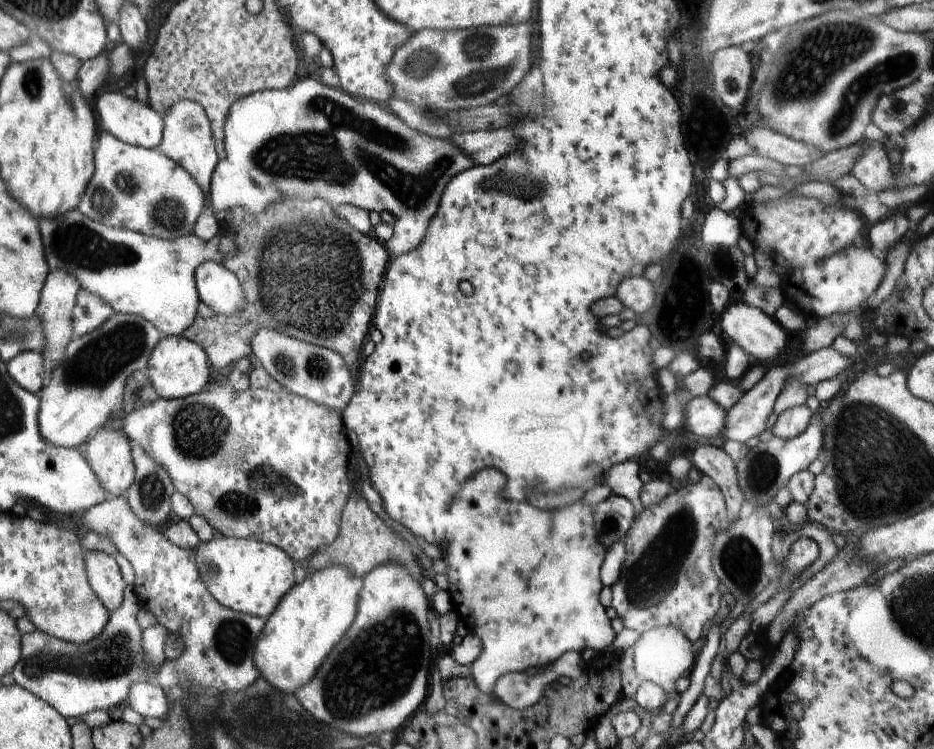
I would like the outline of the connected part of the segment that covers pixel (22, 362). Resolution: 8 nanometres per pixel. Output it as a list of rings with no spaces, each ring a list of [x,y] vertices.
[[[26,351],[9,360],[10,376],[28,392],[39,395],[46,383],[47,372],[43,356],[40,353]]]

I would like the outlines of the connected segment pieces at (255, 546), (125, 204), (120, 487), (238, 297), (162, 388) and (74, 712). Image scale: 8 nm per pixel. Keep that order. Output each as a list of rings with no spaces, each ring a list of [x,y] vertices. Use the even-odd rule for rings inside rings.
[[[222,537],[200,542],[195,551],[195,563],[208,592],[226,608],[267,619],[276,610],[280,599],[295,585],[296,563],[277,546],[254,539]]]
[[[102,131],[96,150],[97,172],[77,208],[90,220],[110,228],[131,229],[162,240],[193,235],[194,224],[204,210],[210,210],[216,222],[226,229],[232,213],[215,209],[201,184],[182,166],[168,158],[158,147],[147,149],[129,145]]]
[[[106,424],[92,434],[92,438],[83,445],[83,452],[93,471],[97,474],[102,486],[109,492],[110,497],[120,497],[128,491],[134,480],[134,456],[128,445],[130,438],[122,429],[115,430],[111,424]]]
[[[206,258],[195,270],[199,299],[217,315],[236,315],[246,306],[246,295],[235,274]]]
[[[182,335],[167,336],[162,337],[152,349],[147,362],[147,375],[160,399],[181,399],[199,393],[209,386],[209,366],[209,358],[198,344]]]
[[[126,587],[126,604],[115,609],[105,628],[89,643],[71,643],[36,631],[22,638],[20,662],[14,667],[15,683],[29,689],[53,705],[62,716],[78,718],[95,710],[118,706],[129,698],[129,688],[138,681],[148,681],[146,655],[141,647],[141,634],[136,614],[142,607],[136,590]]]

